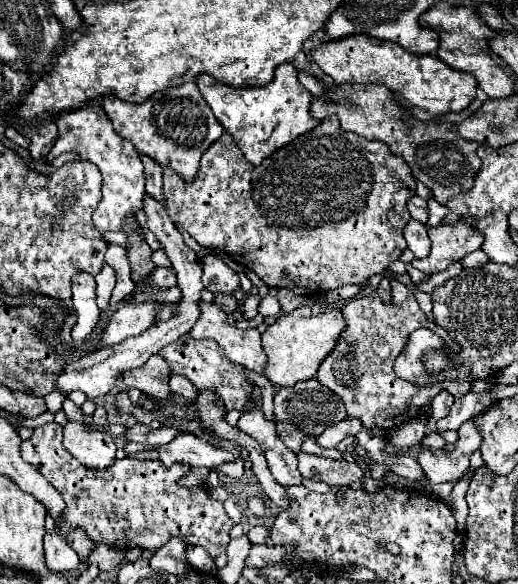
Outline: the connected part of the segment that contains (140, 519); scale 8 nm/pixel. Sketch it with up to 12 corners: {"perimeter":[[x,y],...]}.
{"perimeter":[[59,423],[21,457],[67,503],[61,537],[157,549],[227,549],[233,521],[187,465],[127,457],[81,467]]}

